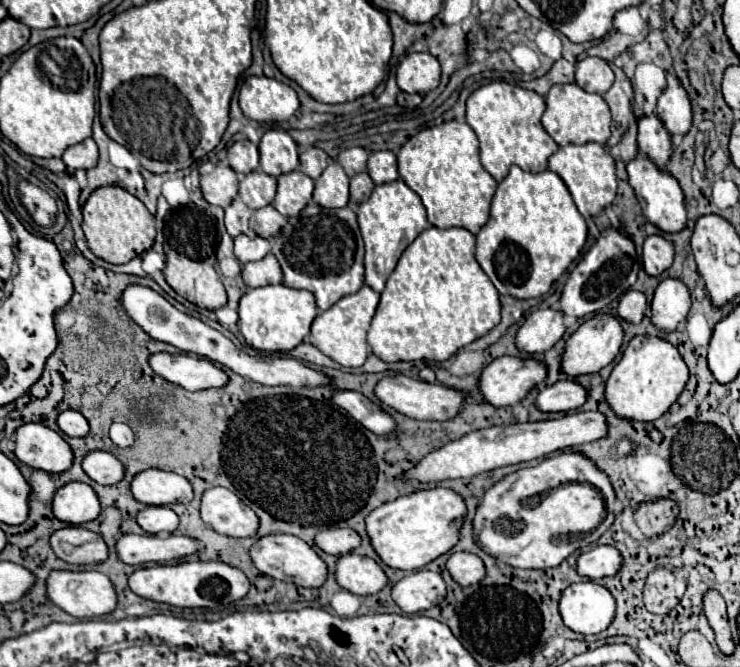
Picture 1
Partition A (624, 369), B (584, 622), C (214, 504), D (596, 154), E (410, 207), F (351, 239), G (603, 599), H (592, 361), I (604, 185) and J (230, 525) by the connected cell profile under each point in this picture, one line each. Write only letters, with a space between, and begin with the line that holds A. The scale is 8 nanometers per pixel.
A
B G
C J
D I
E
F
H

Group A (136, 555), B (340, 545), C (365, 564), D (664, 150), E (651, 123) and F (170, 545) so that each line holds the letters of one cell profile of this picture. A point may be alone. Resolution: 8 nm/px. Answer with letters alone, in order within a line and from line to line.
A F
B
C
D E

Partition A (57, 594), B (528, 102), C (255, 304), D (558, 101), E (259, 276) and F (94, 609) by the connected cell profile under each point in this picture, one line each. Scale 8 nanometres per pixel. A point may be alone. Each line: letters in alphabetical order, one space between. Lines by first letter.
A F
B
C
D
E

